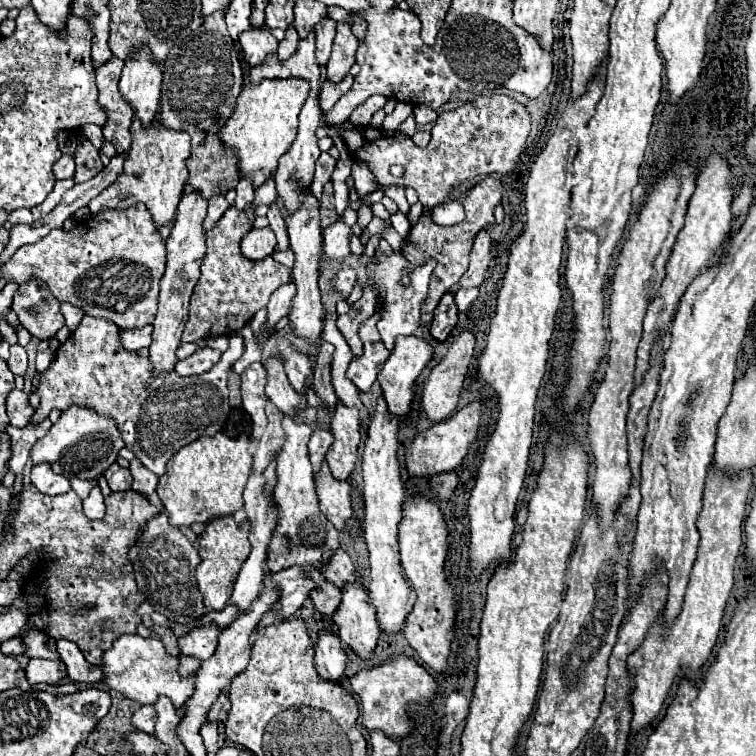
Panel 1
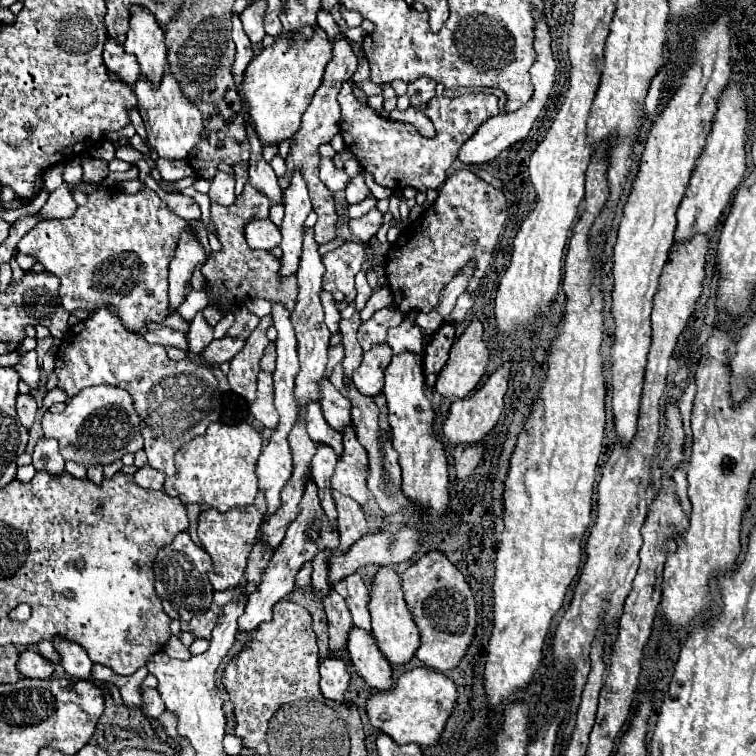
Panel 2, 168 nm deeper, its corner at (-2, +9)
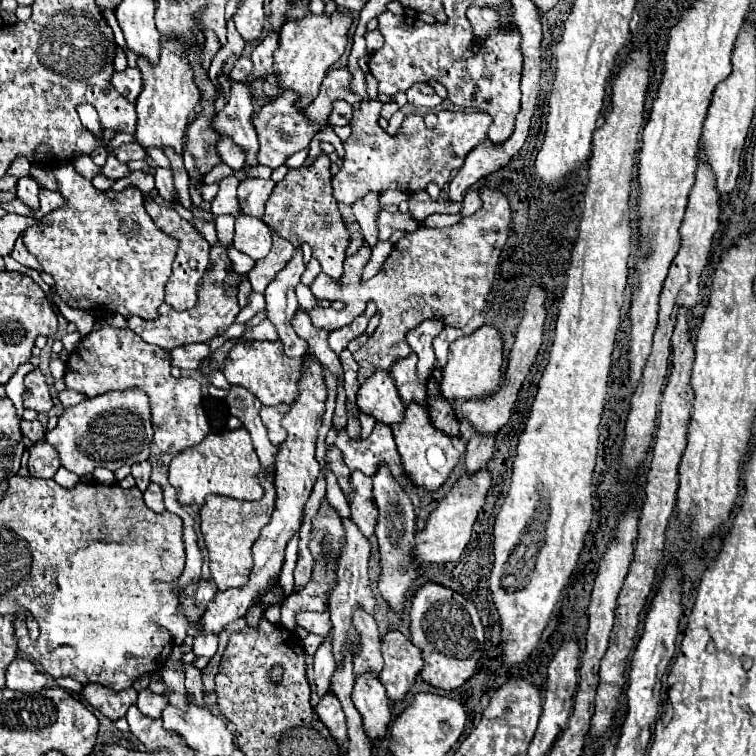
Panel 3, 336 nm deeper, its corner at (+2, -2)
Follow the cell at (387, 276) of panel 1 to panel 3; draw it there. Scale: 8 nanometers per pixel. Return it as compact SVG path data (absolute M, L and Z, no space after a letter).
M411 353L405 359L399 359L393 365L393 379L395 379L395 387L397 387L405 405L419 403L419 405L425 407L425 403L427 403L425 385L417 379L415 365L417 365L417 355L415 353Z

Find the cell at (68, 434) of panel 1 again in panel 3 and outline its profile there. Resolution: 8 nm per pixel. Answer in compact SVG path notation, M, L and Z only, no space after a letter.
M139 389L107 391L103 395L85 399L83 403L79 403L75 407L67 407L63 411L63 415L59 417L57 427L47 431L47 443L51 443L57 449L59 457L61 457L61 465L79 477L89 475L95 467L105 467L109 471L115 471L123 465L133 465L133 463L149 459L151 439L153 439L153 427L151 427L149 399L147 399L147 393L139 391Z

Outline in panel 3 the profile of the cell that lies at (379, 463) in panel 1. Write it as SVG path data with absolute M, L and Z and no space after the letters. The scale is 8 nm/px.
M389 631L381 641L381 653L385 667L379 681L387 689L387 697L393 703L399 703L415 685L415 679L423 667L421 651L403 633Z

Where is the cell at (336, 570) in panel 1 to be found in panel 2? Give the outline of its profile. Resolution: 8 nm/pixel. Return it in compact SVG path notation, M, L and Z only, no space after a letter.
M355 572L347 578L343 578L339 584L333 586L347 602L351 616L353 616L353 624L365 630L371 630L371 616L367 610L367 600L369 600L369 588L365 586L363 578Z

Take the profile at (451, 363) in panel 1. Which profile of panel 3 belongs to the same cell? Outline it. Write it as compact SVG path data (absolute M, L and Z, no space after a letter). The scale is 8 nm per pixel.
M483 325L475 333L467 337L459 337L449 347L449 361L443 369L441 393L447 401L453 399L481 399L491 395L503 379L503 339L501 333L491 327Z

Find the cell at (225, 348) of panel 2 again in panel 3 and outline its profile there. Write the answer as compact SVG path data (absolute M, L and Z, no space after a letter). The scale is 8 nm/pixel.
M253 340L247 343L239 343L231 349L223 373L233 385L245 387L249 393L257 395L263 405L277 405L287 403L291 405L299 397L297 383L303 373L305 359L291 359L283 355L283 343L281 341Z

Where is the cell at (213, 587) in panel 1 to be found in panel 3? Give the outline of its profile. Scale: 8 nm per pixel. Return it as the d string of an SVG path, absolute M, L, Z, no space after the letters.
M261 475L261 485L267 489L267 493L261 501L237 501L237 499L231 499L231 497L207 495L205 505L201 507L201 531L203 531L203 537L205 537L207 551L209 551L211 579L215 581L219 591L225 591L225 589L231 589L231 587L243 587L247 583L247 577L249 577L249 571L251 571L251 565L253 565L251 563L251 545L259 537L261 529L269 523L271 511L275 507L275 487L271 485L269 479L263 479L263 475Z

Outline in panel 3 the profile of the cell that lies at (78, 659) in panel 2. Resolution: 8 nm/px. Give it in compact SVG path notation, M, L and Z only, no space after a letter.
M91 683L83 687L83 699L97 711L101 711L105 717L109 717L111 721L117 721L121 717L125 717L127 709L131 705L135 705L137 699L137 691L133 687L123 689L123 691L113 691L109 687Z

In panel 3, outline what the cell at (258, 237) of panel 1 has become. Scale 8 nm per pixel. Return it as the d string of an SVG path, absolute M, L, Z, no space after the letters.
M239 215L235 219L233 245L237 251L249 255L255 261L263 259L271 251L271 231L261 219Z

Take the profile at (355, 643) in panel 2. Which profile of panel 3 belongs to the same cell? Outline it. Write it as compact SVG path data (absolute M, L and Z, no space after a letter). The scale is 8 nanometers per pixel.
M365 673L363 677L355 679L355 687L353 687L353 703L357 707L357 711L363 717L363 729L365 735L371 743L381 741L387 735L387 725L391 723L391 707L389 707L389 699L385 693L385 687L381 685L381 681L369 673Z

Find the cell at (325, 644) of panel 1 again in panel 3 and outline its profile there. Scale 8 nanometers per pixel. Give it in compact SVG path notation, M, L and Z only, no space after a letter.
M327 693L315 707L315 713L317 713L319 721L331 731L333 739L339 743L339 749L343 753L343 745L347 741L347 731L345 731L345 713L341 709L339 699L335 699L333 693Z

